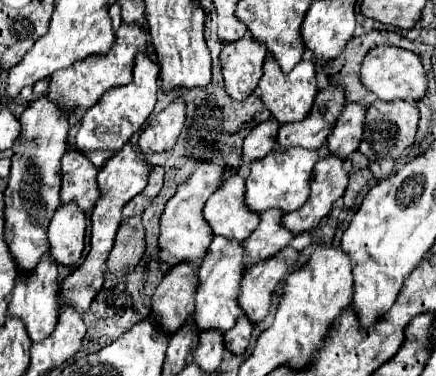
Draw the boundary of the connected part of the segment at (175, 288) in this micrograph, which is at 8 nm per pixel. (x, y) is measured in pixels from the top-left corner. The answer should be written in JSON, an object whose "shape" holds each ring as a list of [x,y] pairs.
{"shape":[[[179,263],[169,269],[169,273],[159,283],[153,295],[153,315],[169,327],[169,333],[177,331],[185,319],[189,319],[195,311],[195,295],[197,295],[199,267],[191,263]]]}

